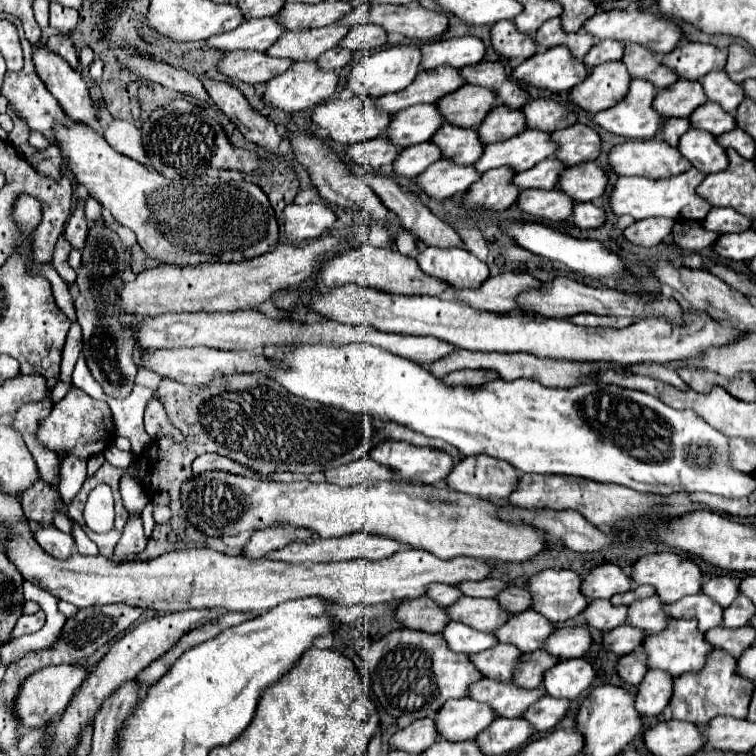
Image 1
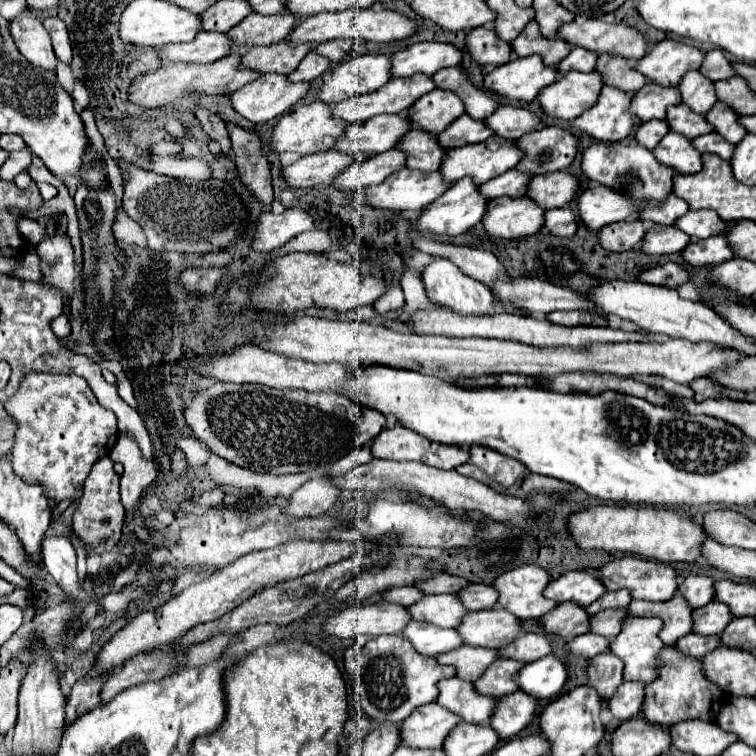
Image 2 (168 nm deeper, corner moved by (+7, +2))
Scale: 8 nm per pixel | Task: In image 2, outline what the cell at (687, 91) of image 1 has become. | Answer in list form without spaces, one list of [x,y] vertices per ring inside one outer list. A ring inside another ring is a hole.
[[[646,83],[640,91],[634,93],[630,101],[630,113],[634,113],[640,121],[664,119],[666,107],[680,103],[680,93],[676,87],[660,87],[654,83]]]

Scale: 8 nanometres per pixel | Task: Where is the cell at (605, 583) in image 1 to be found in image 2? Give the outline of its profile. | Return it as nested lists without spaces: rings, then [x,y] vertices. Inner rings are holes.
[[[570,571],[550,581],[544,589],[544,595],[556,603],[578,603],[588,607],[592,601],[606,593],[604,585],[592,575],[592,571]]]

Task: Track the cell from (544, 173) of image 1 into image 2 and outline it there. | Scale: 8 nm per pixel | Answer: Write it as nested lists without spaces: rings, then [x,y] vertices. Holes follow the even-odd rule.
[[[514,169],[490,179],[488,183],[480,185],[482,197],[496,199],[496,197],[522,197],[526,193],[526,185],[530,181],[530,175],[518,173]]]

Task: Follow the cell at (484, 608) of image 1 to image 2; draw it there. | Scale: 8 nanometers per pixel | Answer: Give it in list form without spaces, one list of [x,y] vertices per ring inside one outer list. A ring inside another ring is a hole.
[[[426,595],[422,601],[410,605],[408,613],[414,621],[432,623],[438,627],[458,627],[468,611],[454,595]]]

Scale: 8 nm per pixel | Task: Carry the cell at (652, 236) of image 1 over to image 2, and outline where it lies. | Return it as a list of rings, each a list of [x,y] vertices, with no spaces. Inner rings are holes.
[[[640,219],[636,221],[620,221],[614,225],[606,225],[598,231],[598,241],[606,251],[630,251],[632,247],[638,247],[644,239],[644,223]]]

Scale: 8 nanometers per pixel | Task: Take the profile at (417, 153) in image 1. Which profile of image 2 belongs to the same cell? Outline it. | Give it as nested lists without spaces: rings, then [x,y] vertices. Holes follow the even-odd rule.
[[[390,149],[366,161],[354,161],[354,165],[344,169],[332,185],[340,191],[358,191],[362,187],[378,185],[390,173],[394,173],[396,169],[402,169],[404,163],[406,163],[406,155],[398,149]]]

